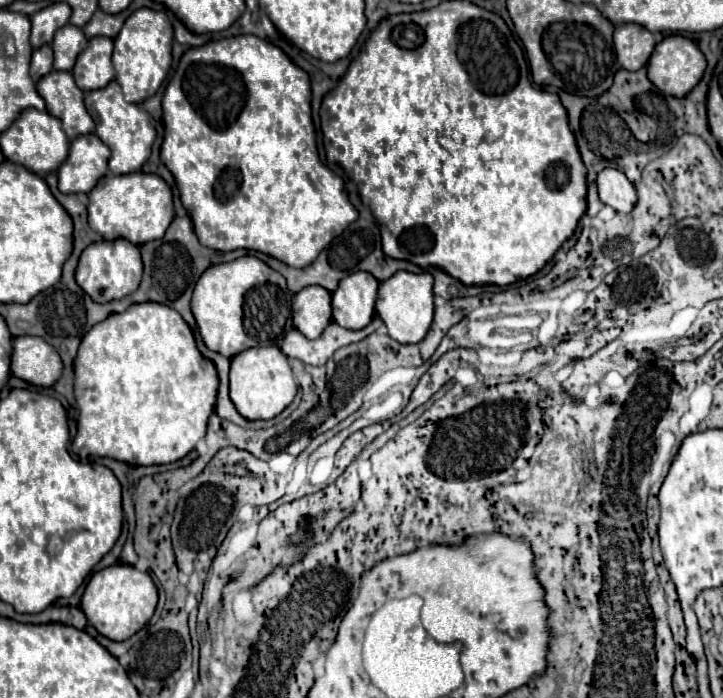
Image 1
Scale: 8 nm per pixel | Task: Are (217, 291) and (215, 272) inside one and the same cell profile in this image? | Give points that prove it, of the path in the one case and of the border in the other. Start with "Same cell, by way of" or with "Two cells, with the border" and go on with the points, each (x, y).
Same cell, by way of (219, 281)

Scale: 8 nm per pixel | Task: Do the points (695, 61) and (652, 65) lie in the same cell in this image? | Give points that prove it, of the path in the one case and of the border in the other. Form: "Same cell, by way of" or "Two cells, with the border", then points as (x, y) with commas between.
Same cell, by way of (664, 74)

